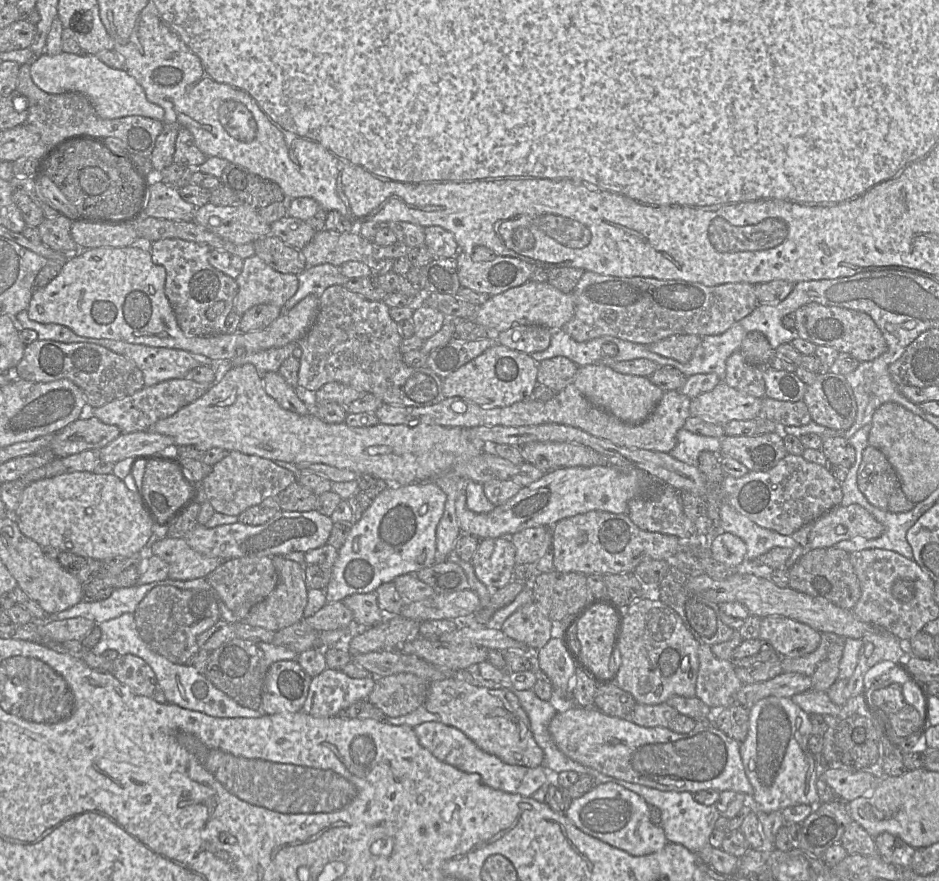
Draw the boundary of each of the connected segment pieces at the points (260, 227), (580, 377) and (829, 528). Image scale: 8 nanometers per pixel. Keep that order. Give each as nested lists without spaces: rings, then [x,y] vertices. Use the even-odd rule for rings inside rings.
[[[207,203],[195,212],[193,222],[236,245],[254,243],[270,234],[259,210],[245,204],[216,206]]]
[[[602,363],[579,367],[573,382],[590,403],[628,424],[640,424],[645,421],[664,393],[649,377],[622,374]]]
[[[858,504],[838,506],[791,536],[805,549],[828,548],[842,540],[876,539],[885,531],[865,508]]]

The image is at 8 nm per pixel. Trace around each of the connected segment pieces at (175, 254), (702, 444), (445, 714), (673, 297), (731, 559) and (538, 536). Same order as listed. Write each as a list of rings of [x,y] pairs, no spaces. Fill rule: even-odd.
[[[162,239],[152,242],[151,257],[155,264],[166,270],[165,295],[174,311],[177,323],[188,337],[207,337],[223,334],[228,315],[234,310],[238,293],[236,280],[214,268],[209,263],[211,248],[205,244],[182,239]],[[217,301],[226,304],[224,312],[209,320],[207,310]]]
[[[682,428],[677,432],[677,443],[669,454],[689,465],[697,466],[702,451],[720,454],[721,441],[722,438],[697,435]]]
[[[448,675],[445,679],[429,683],[428,695],[424,707],[440,717],[443,724],[455,727],[470,738],[481,750],[495,755],[510,765],[530,768],[544,766],[544,752],[533,737],[528,716],[508,684],[498,689],[472,685],[458,676]]]
[[[592,271],[584,272],[572,295],[575,312],[561,329],[578,342],[613,336],[650,345],[672,335],[721,334],[759,304],[755,284],[747,282],[706,286],[681,279],[602,275]]]
[[[717,533],[710,539],[711,557],[730,568],[743,568],[746,552],[745,542],[731,533]]]
[[[549,527],[526,528],[510,536],[510,540],[515,547],[516,564],[535,564],[544,553],[552,551],[552,532]]]

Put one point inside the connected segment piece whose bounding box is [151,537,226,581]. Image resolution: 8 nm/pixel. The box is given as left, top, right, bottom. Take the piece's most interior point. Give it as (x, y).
(184, 563)

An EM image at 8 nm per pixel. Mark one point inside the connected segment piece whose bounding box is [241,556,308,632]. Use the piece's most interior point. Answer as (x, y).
(285, 606)

